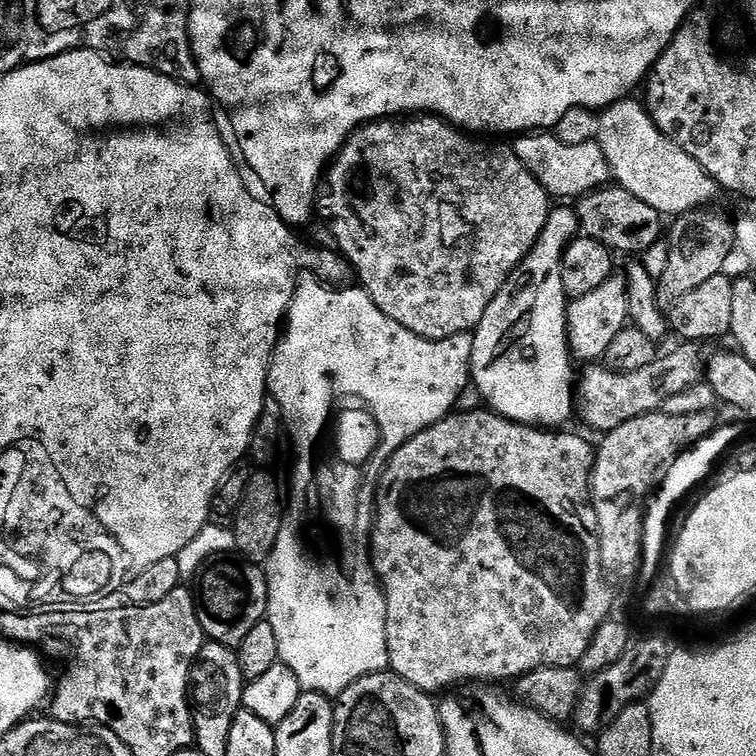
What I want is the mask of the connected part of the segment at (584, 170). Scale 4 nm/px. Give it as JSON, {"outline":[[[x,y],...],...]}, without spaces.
{"outline":[[[537,130],[515,137],[516,144],[511,145],[512,153],[538,178],[538,182],[547,190],[549,197],[561,196],[561,201],[587,196],[589,192],[596,192],[609,183],[610,173],[606,156],[602,154],[599,144],[595,139],[580,140],[577,144],[567,144],[564,140],[552,136],[551,131]]]}

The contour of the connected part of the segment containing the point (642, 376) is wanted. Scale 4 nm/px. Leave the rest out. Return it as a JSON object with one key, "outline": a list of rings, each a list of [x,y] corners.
{"outline":[[[684,342],[679,346],[681,348],[674,349],[669,356],[661,355],[650,366],[642,366],[642,370],[613,372],[603,363],[589,363],[585,367],[588,369],[581,376],[579,373],[574,384],[574,408],[578,420],[580,416],[586,427],[607,434],[622,426],[622,422],[630,422],[630,418],[661,411],[666,398],[674,398],[674,394],[682,394],[682,390],[690,390],[690,386],[701,383],[706,376],[706,356],[700,353],[701,345]]]}

